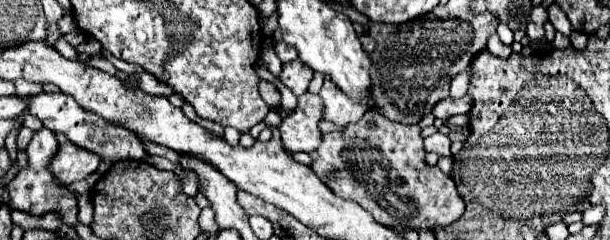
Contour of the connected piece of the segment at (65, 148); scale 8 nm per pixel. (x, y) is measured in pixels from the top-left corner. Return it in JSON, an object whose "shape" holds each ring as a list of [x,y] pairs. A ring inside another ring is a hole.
{"shape":[[[57,135],[59,151],[51,161],[51,171],[55,179],[63,185],[71,185],[79,179],[89,177],[97,171],[101,159],[93,151],[83,151],[81,147],[75,147],[65,135]]]}

